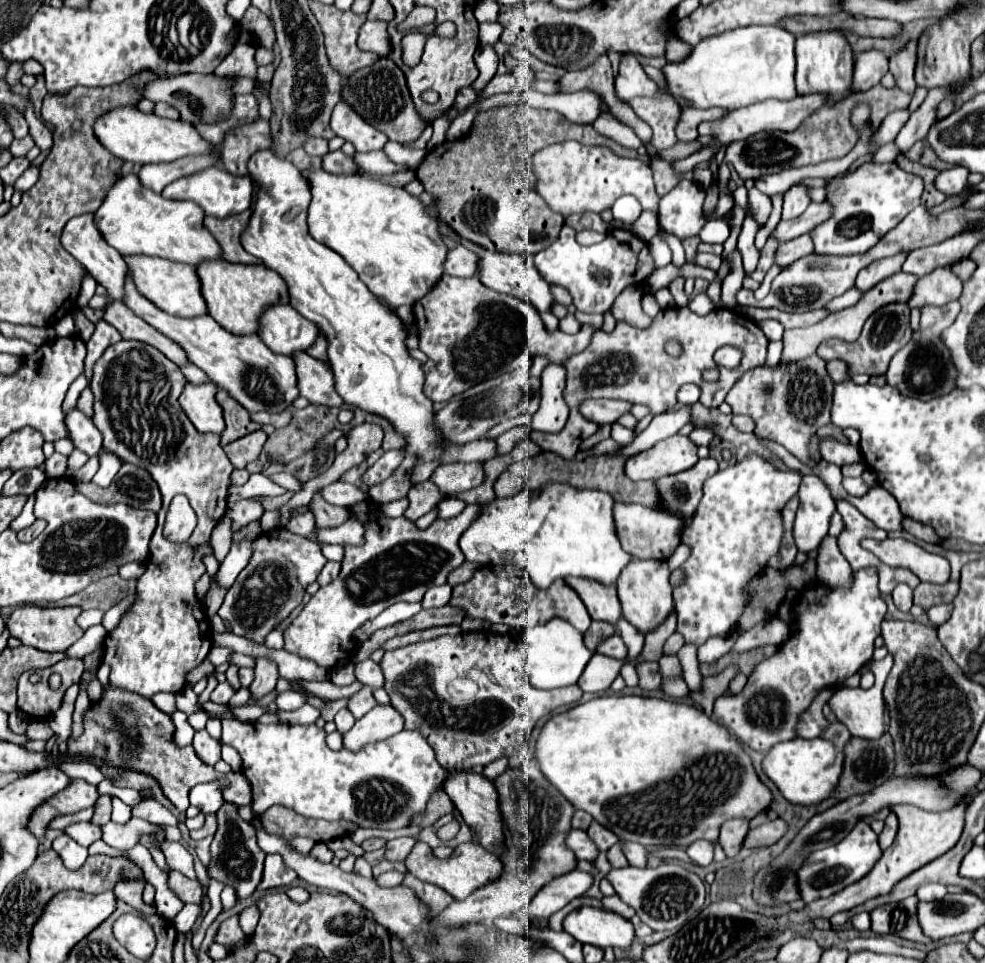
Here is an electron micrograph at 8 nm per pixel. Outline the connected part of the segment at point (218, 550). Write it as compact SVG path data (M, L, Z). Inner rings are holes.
M225 515L217 525L215 525L215 531L213 531L213 549L215 549L215 557L219 559L219 563L225 559L225 555L229 553L229 547L231 547L231 519Z

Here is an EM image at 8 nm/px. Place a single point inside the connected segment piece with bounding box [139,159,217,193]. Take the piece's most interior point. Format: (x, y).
(155, 177)

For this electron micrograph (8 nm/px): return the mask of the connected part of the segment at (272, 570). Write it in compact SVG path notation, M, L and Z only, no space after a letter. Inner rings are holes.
M273 529L259 535L259 539L253 541L253 555L247 567L239 573L237 581L225 595L219 617L231 633L263 643L265 635L287 619L301 603L307 585L317 579L325 563L327 559L323 557L319 545L303 537L295 537L289 529Z

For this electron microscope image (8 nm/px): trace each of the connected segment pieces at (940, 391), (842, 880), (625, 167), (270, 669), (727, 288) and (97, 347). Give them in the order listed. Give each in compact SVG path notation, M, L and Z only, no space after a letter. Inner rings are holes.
M949 301L947 305L941 305L941 307L923 307L923 309L921 309L921 325L919 325L919 331L915 331L913 337L911 337L911 341L909 341L903 349L899 349L899 351L895 353L895 357L891 359L891 365L889 365L887 373L885 373L887 383L889 383L891 387L899 389L903 395L923 397L923 389L915 389L915 387L911 387L911 385L899 385L899 369L901 369L901 367L903 367L903 369L909 367L909 363L913 363L913 359L925 359L927 365L933 369L933 373L935 373L935 385L927 387L931 395L947 395L947 393L951 393L951 391L957 387L957 385L955 385L957 367L955 367L953 359L951 359L951 351L947 349L947 345L945 345L943 339L941 339L941 333L955 321L957 313L959 313L959 303L957 303L957 301Z
M861 821L853 829L853 833L849 833L843 841L829 845L825 849L813 851L805 859L803 867L797 871L797 887L799 887L801 899L805 903L811 903L815 899L829 897L829 895L845 889L849 883L855 883L861 877L865 877L873 869L873 865L879 861L879 857L881 857L881 847L877 841L877 833L869 827L869 823Z
M563 141L545 147L533 157L533 169L537 173L537 191L549 203L549 207L563 217L581 211L601 213L609 209L619 195L635 195L643 209L657 209L659 195L655 193L653 175L647 163L641 159L621 157L605 145L583 145L579 141Z
M257 657L255 659L257 665L255 665L255 679L253 683L249 685L249 691L251 691L251 703L257 703L261 701L267 693L275 691L275 683L277 683L277 665L269 659L263 659L263 657Z
M737 248L728 255L728 259L731 262L732 268L722 283L721 300L724 307L734 308L737 306L735 295L743 287L742 282L745 277L745 272L742 257Z
M101 319L101 321L95 325L95 333L93 333L91 339L87 341L87 357L85 357L85 377L87 377L89 383L91 383L91 379L93 379L93 365L95 365L95 361L103 355L103 351L105 351L109 345L117 343L119 339L121 339L119 331L117 331L113 325L109 325L107 321Z

